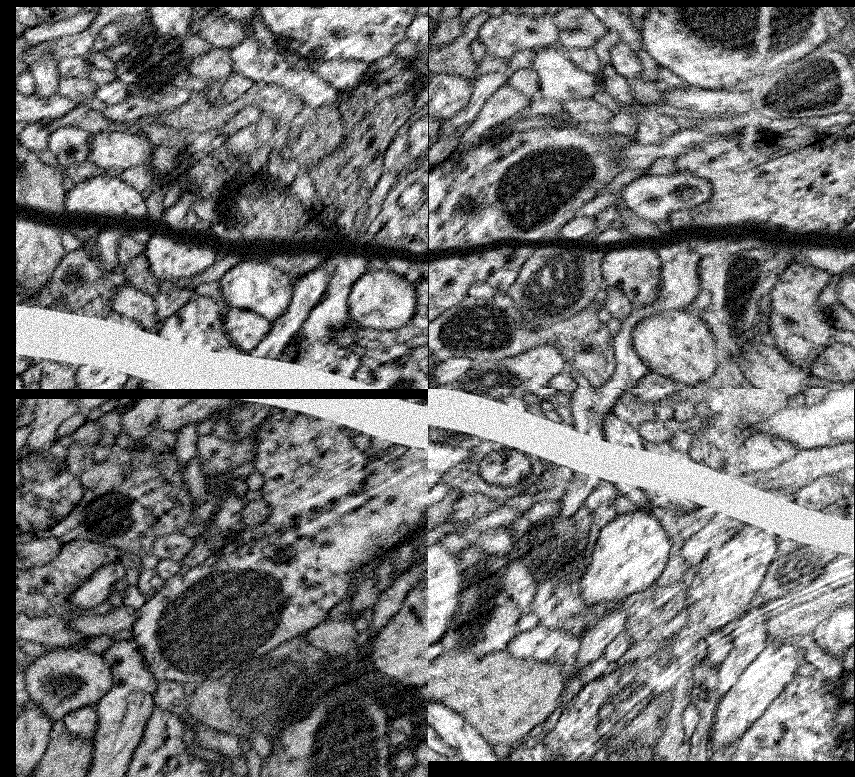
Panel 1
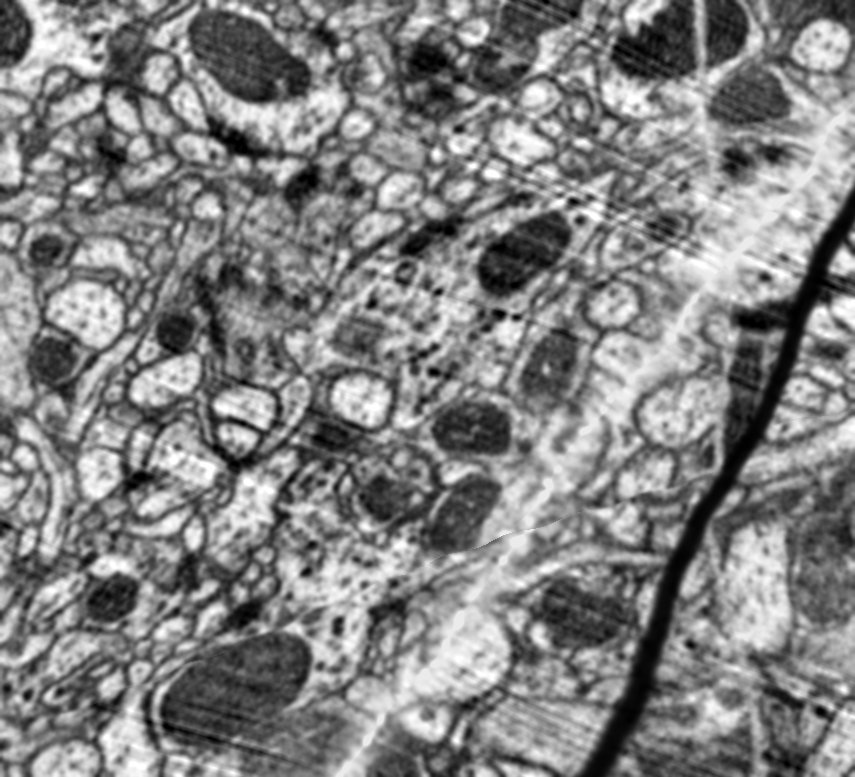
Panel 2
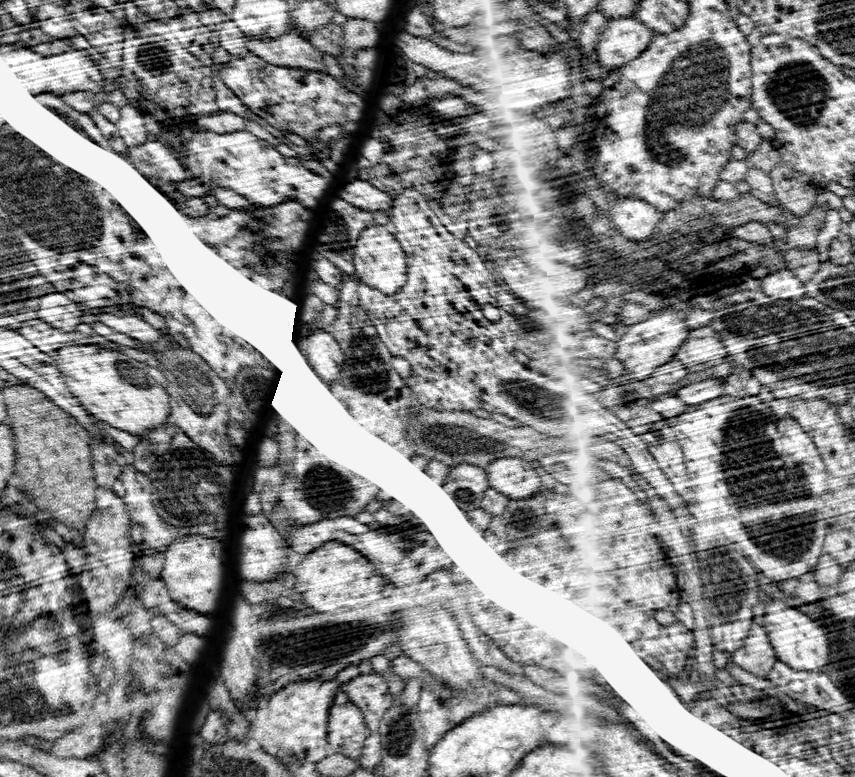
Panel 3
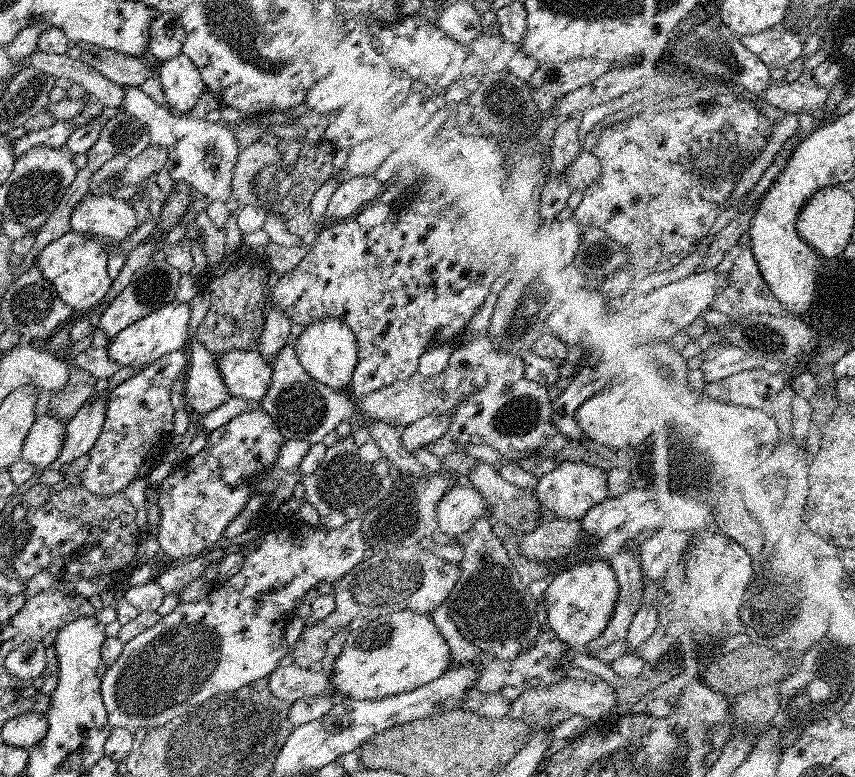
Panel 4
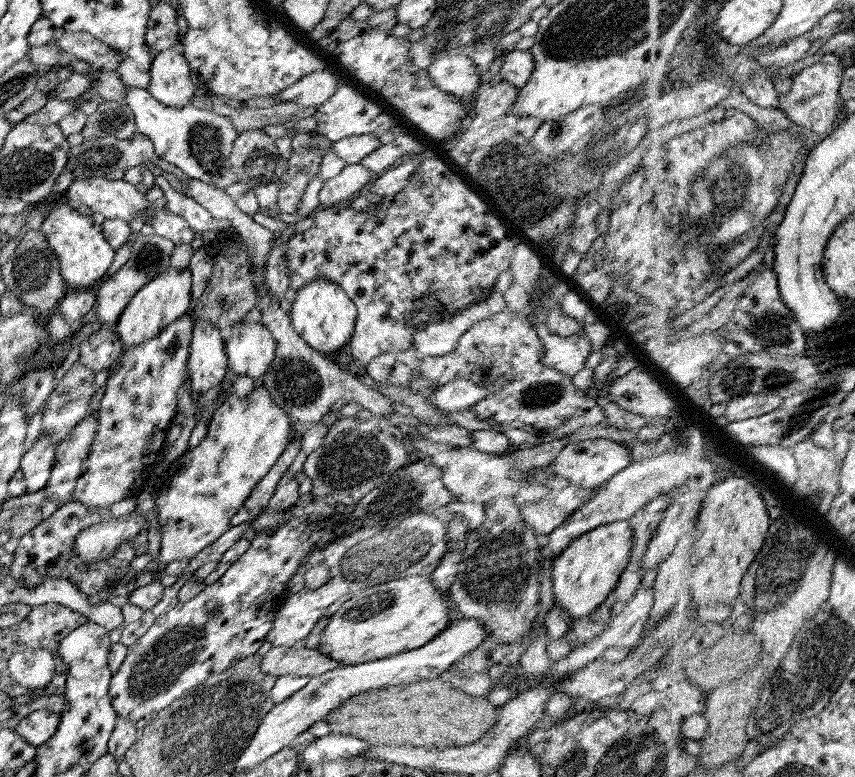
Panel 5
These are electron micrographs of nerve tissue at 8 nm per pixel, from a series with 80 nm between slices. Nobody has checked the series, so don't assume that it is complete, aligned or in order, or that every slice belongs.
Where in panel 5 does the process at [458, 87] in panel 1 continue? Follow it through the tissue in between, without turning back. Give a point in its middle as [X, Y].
[350, 149]

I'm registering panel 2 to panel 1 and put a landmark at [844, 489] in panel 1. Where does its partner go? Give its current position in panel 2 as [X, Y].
[825, 519]

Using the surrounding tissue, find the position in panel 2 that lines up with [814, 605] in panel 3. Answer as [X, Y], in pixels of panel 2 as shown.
[785, 20]

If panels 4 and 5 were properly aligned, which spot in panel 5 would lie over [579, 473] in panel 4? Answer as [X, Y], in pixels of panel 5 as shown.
[611, 441]

